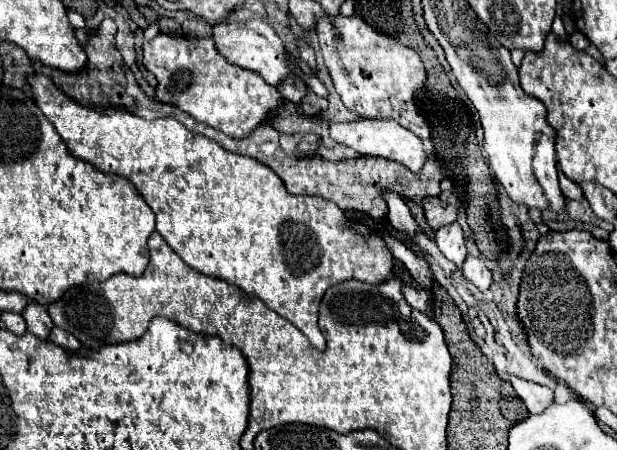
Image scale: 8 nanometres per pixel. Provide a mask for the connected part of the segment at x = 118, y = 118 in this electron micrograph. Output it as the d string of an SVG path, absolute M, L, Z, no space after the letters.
M32 75L28 83L38 107L56 127L70 153L104 173L126 177L154 211L156 231L190 267L262 299L272 311L296 325L318 351L326 349L326 339L318 327L318 307L326 289L348 279L384 283L392 275L394 255L378 233L356 229L344 211L324 197L290 195L280 177L260 161L238 157L212 139L190 133L172 117L148 123L124 109L98 113L64 97L46 75Z

